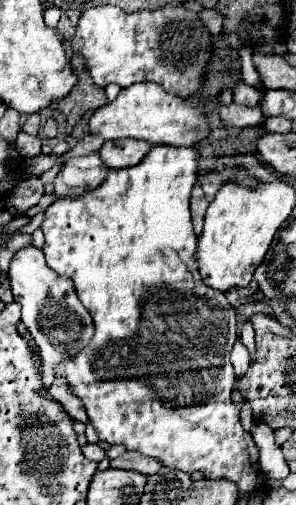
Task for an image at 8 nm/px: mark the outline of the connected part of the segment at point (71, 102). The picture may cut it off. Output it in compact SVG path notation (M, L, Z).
M78 52L72 56L72 66L80 80L78 80L76 88L72 90L72 94L68 94L68 98L64 98L62 102L56 102L52 106L66 116L70 126L74 126L80 118L84 118L84 116L92 114L94 110L108 104L104 88L94 86L94 82L90 82L90 74L86 74L86 62L82 60L82 56Z

